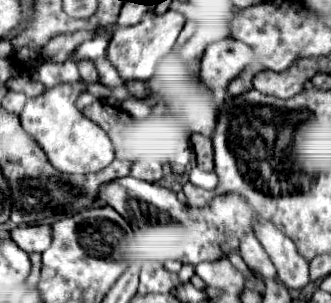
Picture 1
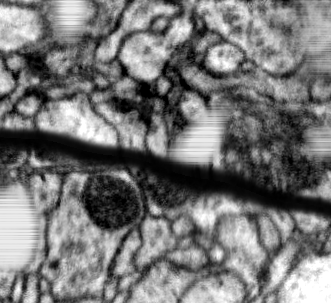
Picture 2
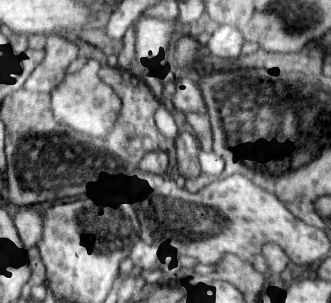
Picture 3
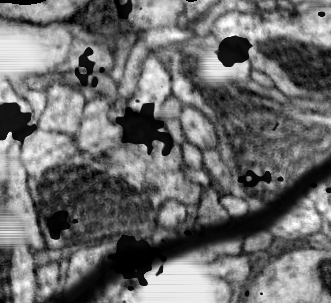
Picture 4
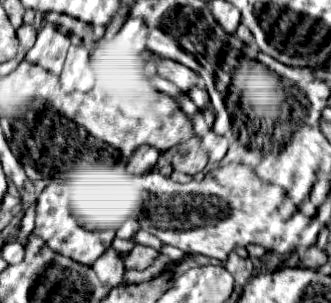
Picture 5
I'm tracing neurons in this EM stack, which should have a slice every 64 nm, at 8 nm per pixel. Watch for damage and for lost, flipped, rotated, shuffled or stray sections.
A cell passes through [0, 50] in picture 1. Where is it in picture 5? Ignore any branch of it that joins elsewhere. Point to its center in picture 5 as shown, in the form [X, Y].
[15, 10]

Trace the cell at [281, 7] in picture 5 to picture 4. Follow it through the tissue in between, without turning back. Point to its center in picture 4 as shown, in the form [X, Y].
[300, 55]

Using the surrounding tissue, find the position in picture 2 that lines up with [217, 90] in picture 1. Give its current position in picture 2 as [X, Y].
[216, 88]

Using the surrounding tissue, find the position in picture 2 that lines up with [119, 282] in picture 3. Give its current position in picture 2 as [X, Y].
[126, 257]

